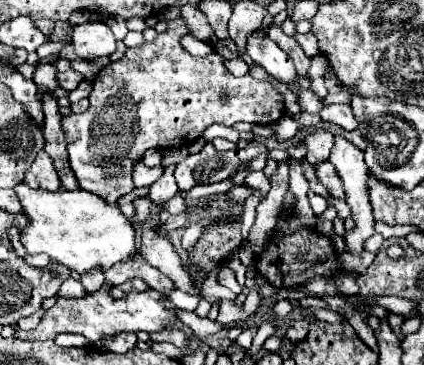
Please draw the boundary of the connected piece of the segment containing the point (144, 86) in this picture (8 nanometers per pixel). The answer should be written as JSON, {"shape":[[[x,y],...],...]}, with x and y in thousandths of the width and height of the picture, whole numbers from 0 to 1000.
{"shape":[[[420,47],[396,63],[396,85],[377,90],[363,118],[340,118],[335,129],[297,134],[288,162],[264,167],[222,211],[217,255],[208,266],[212,293],[198,310],[165,310],[160,321],[146,321],[146,359],[160,392],[160,447],[175,468],[184,507],[231,534],[264,567],[278,567],[278,545],[316,518],[316,447],[335,436],[349,408],[448,397],[481,364],[481,353],[505,337],[533,348],[547,348],[561,332],[637,342],[670,315],[670,260],[651,249],[637,222],[608,222],[590,205],[552,211],[528,184],[528,156],[509,145],[495,145],[491,156],[479,159],[453,156],[420,118],[420,107],[439,90],[443,85],[434,74],[434,58],[429,47]]]}

